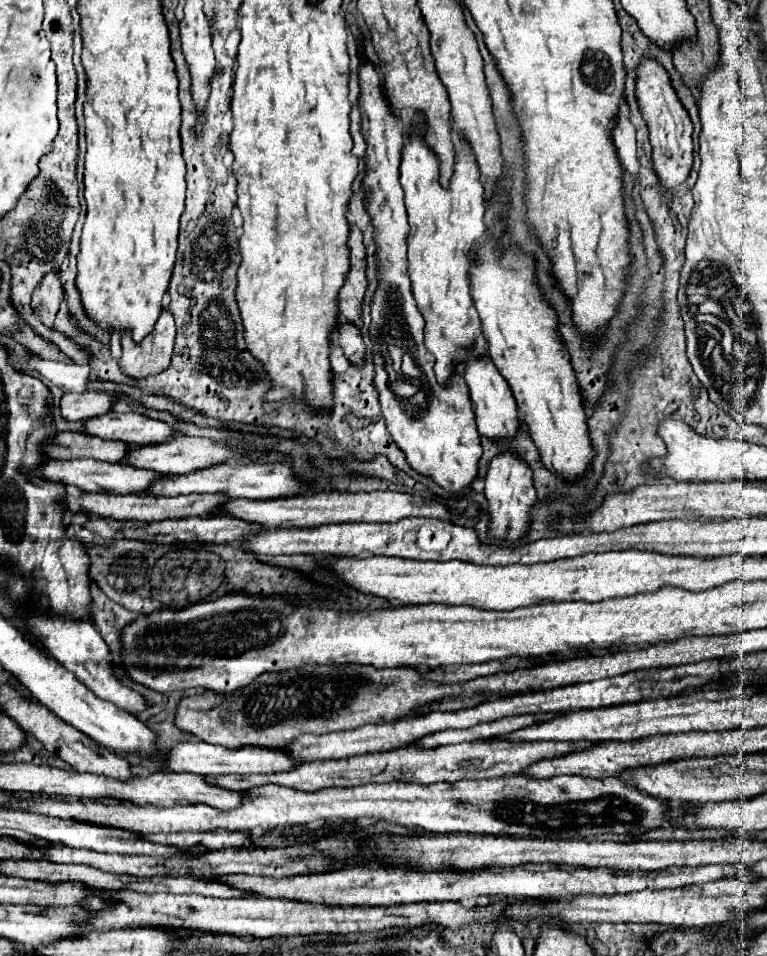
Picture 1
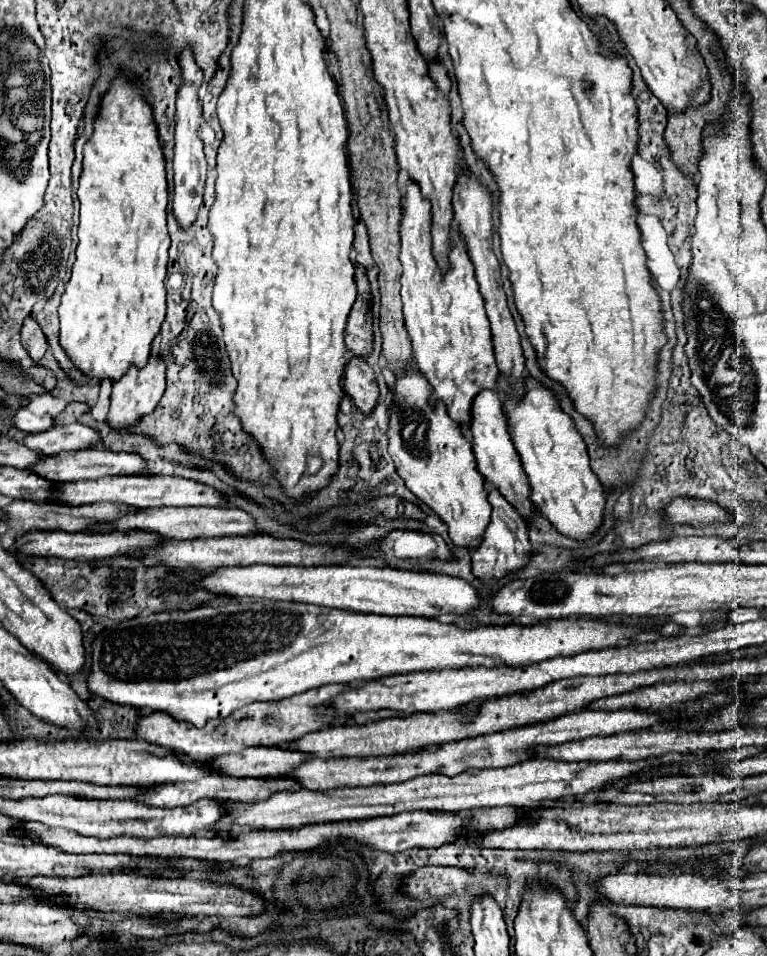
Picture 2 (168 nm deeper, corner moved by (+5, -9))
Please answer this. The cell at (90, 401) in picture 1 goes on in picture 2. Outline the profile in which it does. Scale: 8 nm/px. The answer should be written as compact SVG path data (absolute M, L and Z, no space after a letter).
M23 406L23 408L19 408L19 410L15 412L15 416L11 416L11 424L13 424L17 430L21 430L21 432L33 434L33 432L43 432L43 430L51 428L53 416L49 416L49 414L45 414L45 416L35 416L35 414L31 414L31 412Z

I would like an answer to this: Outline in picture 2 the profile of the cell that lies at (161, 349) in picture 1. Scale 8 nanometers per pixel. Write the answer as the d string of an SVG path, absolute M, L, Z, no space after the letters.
M151 356L145 368L141 368L141 370L129 368L129 372L113 384L111 408L109 408L105 422L115 430L127 430L129 426L137 424L143 416L153 412L153 408L159 404L163 392L165 392L165 364L161 358Z

